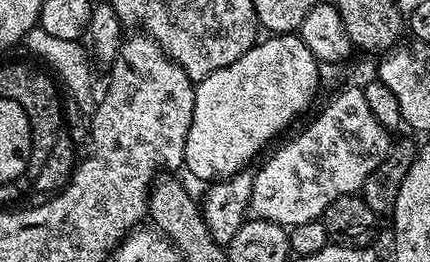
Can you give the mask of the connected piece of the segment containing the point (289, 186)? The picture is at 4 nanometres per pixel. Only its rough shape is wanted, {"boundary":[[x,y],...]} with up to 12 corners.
{"boundary":[[341,90],[254,170],[250,216],[320,220],[362,190],[389,130]]}

